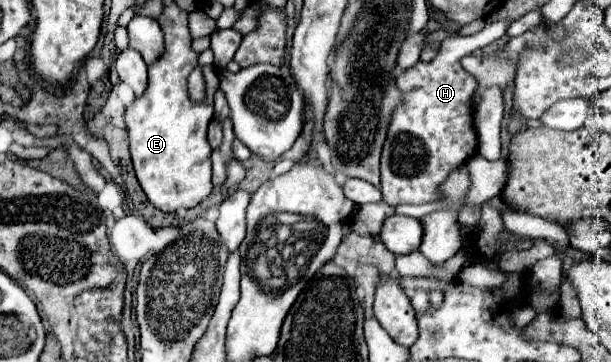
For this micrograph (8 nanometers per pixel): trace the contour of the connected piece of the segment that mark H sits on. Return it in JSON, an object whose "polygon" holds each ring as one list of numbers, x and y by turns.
{"polygon":[[509,22,487,24,473,36,451,36,441,42,439,54,431,62,417,62,407,68,397,86,403,94,403,104,393,112,381,158,381,194,389,206,425,204,439,200,439,184,447,174,469,160,477,150,477,134,471,120,471,96,477,86,459,60,481,46,501,38]]}

